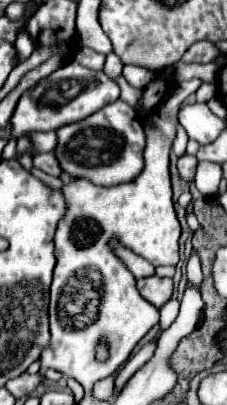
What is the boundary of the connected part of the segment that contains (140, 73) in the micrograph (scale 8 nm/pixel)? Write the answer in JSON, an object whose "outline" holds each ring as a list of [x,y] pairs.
{"outline":[[[132,64],[124,66],[124,76],[136,88],[144,88],[144,86],[148,86],[148,82],[154,80],[154,72],[152,70],[148,70],[144,66],[132,66]]]}

